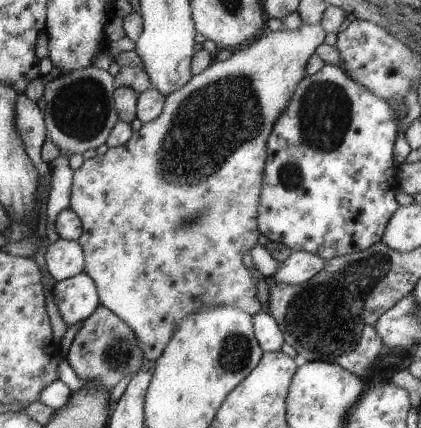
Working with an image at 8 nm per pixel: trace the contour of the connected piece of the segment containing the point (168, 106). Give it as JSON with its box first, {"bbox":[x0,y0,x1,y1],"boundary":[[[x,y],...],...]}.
{"bbox":[68,24,325,367],"boundary":[[[299,24],[295,30],[274,30],[273,32],[263,30],[257,38],[241,44],[240,47],[231,50],[231,56],[222,62],[213,61],[205,70],[199,74],[192,75],[179,90],[164,96],[162,111],[157,118],[142,124],[139,130],[132,131],[129,140],[121,146],[108,148],[104,154],[96,154],[92,158],[84,160],[73,171],[71,178],[71,193],[68,207],[75,211],[81,222],[81,236],[76,240],[83,251],[84,272],[94,280],[98,300],[101,305],[108,308],[121,318],[135,334],[139,348],[143,350],[143,367],[145,362],[156,362],[161,356],[163,348],[167,346],[169,338],[173,336],[179,322],[195,314],[201,308],[207,306],[231,306],[239,308],[241,312],[253,316],[261,310],[261,304],[255,298],[255,286],[247,268],[242,263],[242,256],[248,254],[249,250],[256,245],[256,238],[259,236],[257,230],[257,200],[261,192],[261,176],[265,166],[265,140],[271,132],[271,126],[275,124],[281,110],[287,106],[293,90],[297,83],[305,75],[305,64],[315,48],[323,42],[325,32],[317,24]]]}

